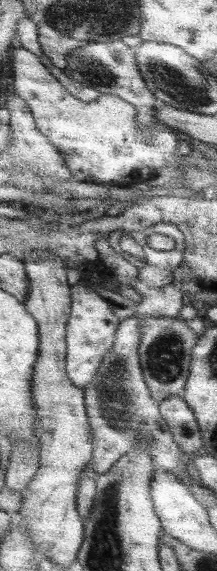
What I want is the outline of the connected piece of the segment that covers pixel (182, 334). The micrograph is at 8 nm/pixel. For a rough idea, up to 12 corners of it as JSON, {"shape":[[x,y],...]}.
{"shape":[[143,319],[153,398],[185,396],[201,336],[183,319]]}

